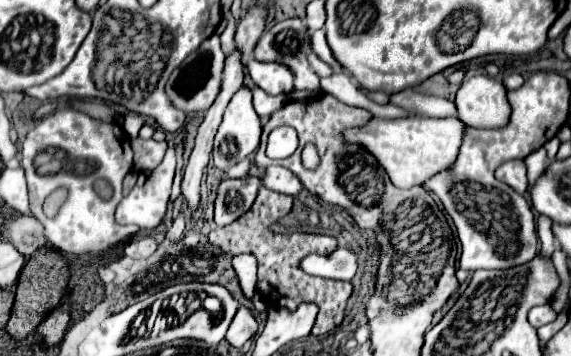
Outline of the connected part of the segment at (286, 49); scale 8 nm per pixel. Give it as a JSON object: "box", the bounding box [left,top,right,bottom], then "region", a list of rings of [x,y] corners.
{"box":[254,18,320,90],"region":[[[290,18],[274,24],[262,34],[254,48],[254,58],[260,62],[280,62],[288,66],[296,80],[296,90],[318,90],[320,78],[312,72],[306,50],[310,46],[310,30],[300,18]]]}

